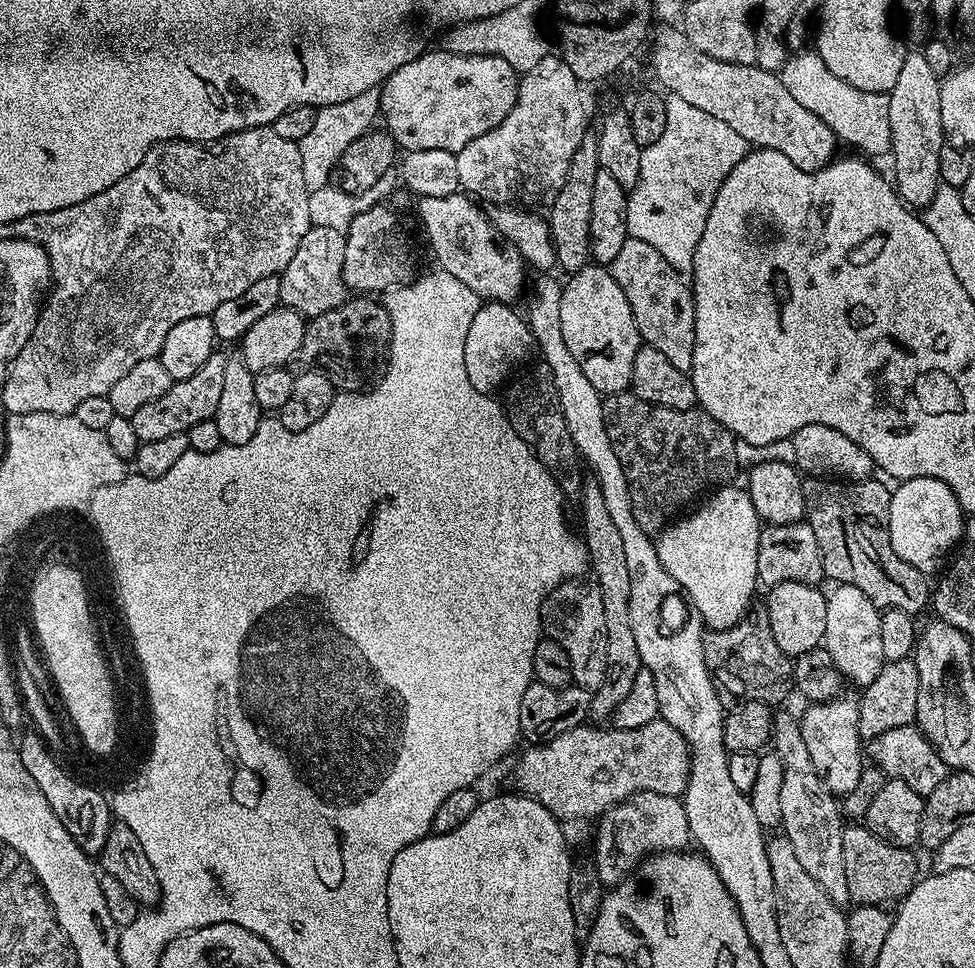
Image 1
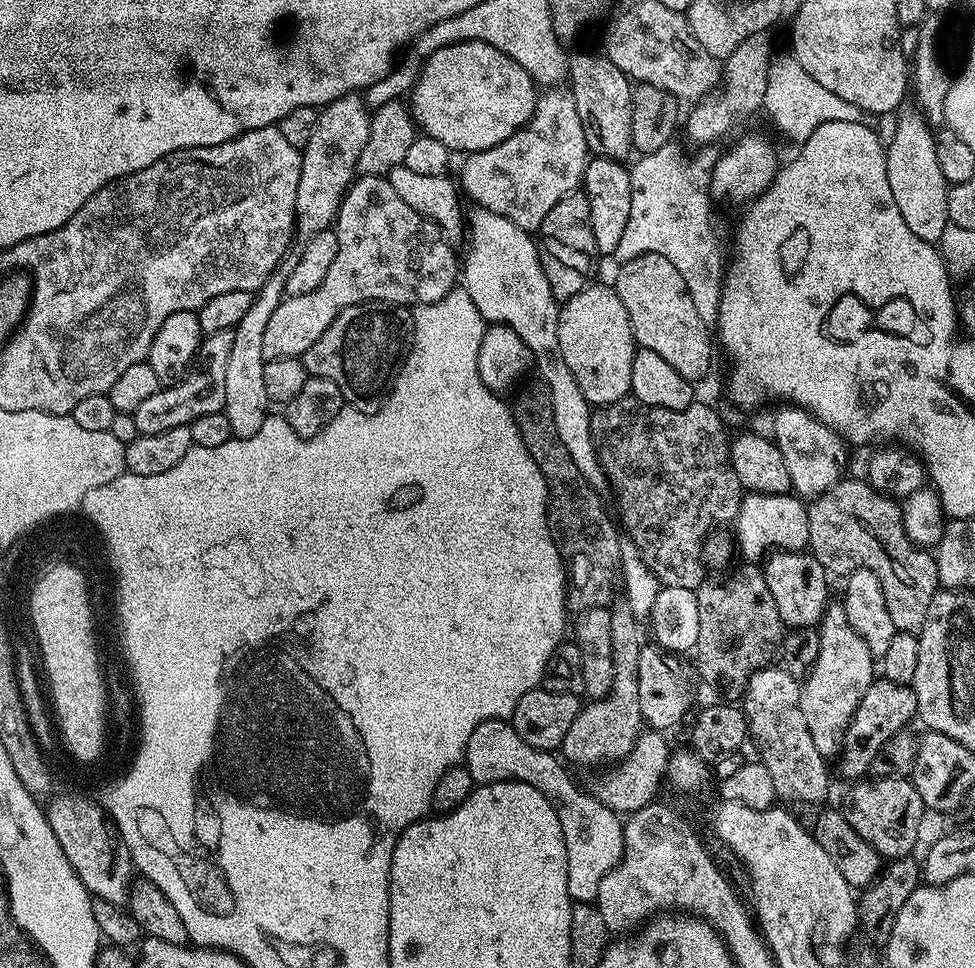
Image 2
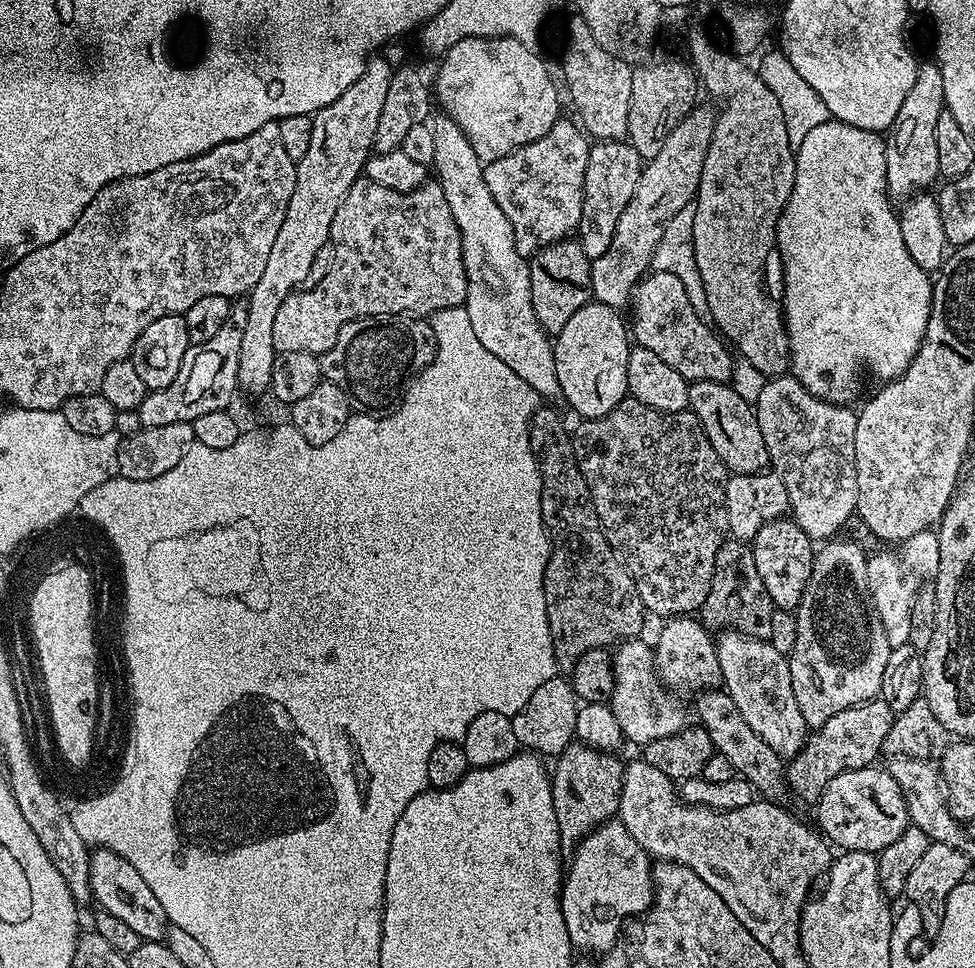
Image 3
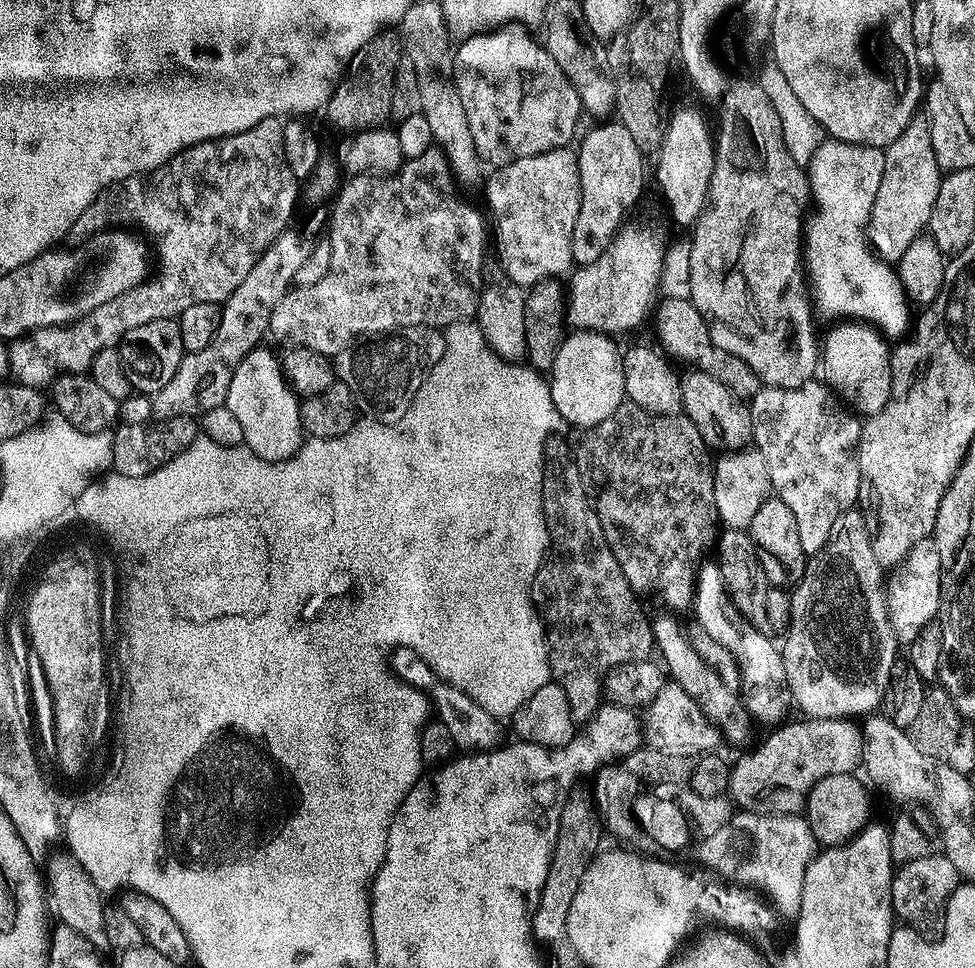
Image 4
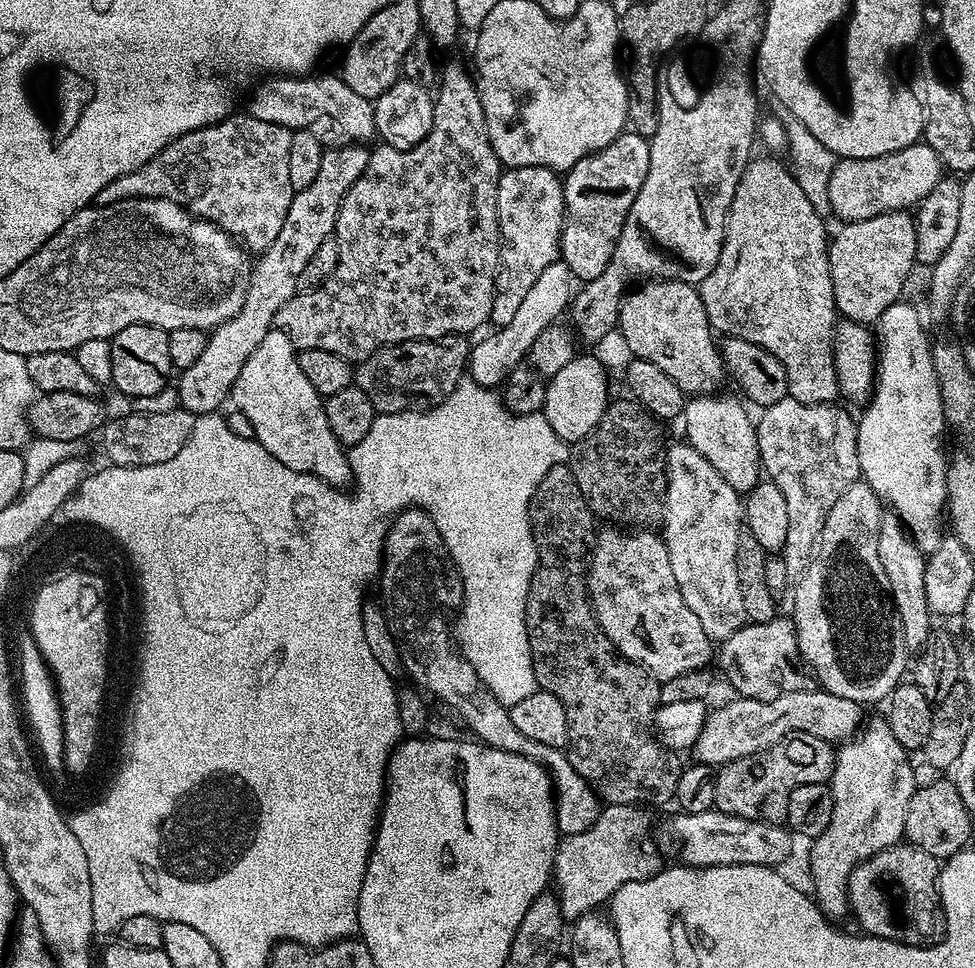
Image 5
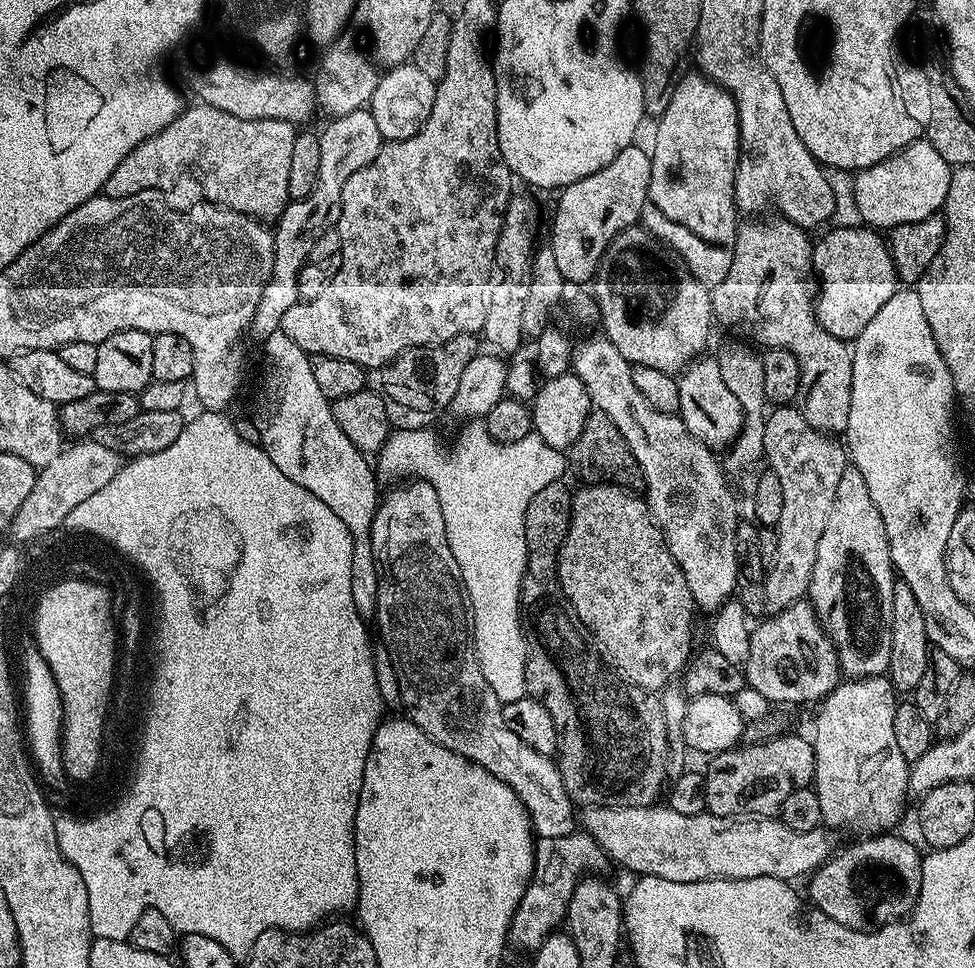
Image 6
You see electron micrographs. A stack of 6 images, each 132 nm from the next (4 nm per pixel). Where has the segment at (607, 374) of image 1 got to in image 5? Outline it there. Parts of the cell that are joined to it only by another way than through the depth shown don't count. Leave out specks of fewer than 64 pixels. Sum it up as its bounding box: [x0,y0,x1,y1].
[542,354,609,442]

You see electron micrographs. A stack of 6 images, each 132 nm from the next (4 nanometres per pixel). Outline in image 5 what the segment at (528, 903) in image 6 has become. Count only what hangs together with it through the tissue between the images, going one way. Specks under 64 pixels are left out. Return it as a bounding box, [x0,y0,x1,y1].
[552,804,666,922]

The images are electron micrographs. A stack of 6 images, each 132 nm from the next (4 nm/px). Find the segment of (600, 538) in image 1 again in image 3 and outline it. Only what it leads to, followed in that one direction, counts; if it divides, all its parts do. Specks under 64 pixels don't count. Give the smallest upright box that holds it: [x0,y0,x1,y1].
[550,742,624,858]

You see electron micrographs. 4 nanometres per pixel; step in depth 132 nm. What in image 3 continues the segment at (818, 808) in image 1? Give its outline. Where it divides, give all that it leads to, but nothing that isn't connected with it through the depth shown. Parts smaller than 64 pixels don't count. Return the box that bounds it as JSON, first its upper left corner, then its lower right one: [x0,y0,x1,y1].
[716,630,810,758]

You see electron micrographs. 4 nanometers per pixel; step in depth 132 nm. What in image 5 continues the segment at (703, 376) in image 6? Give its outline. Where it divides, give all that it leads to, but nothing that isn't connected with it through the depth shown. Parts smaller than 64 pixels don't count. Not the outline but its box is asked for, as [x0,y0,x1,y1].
[682,395,762,494]

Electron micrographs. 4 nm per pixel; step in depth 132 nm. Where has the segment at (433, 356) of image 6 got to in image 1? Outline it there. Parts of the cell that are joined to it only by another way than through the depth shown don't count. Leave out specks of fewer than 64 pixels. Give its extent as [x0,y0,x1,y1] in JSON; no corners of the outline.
[298,298,391,392]

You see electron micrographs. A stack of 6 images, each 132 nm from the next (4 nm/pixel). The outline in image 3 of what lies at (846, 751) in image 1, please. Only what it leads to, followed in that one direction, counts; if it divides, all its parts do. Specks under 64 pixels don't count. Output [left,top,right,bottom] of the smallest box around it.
[788,538,892,730]

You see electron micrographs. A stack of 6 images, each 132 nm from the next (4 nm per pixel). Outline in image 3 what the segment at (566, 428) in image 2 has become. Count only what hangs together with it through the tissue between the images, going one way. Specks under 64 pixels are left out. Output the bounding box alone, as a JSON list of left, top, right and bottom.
[430,115,560,401]

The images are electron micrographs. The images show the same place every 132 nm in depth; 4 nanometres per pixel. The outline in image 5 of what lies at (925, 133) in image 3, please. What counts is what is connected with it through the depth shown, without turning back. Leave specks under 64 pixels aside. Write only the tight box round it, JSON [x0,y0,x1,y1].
[828,210,916,326]

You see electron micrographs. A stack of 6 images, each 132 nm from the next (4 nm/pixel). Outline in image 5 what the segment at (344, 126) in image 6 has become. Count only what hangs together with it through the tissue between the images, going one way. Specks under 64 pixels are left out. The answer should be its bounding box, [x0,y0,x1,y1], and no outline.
[179,144,369,417]

